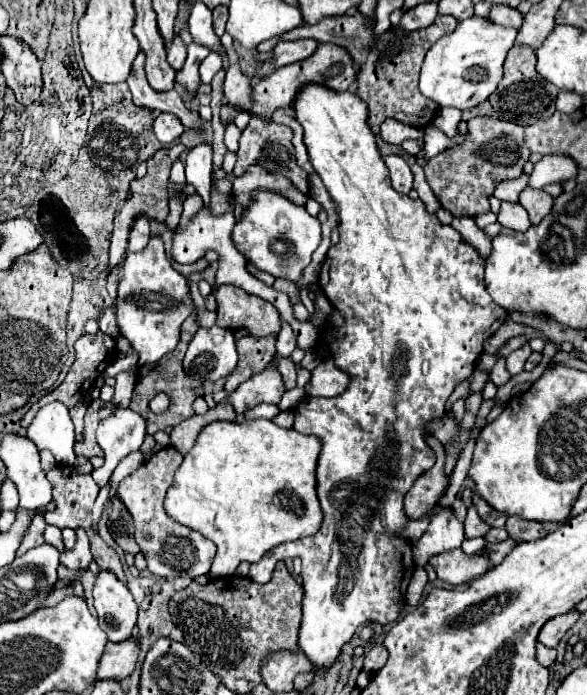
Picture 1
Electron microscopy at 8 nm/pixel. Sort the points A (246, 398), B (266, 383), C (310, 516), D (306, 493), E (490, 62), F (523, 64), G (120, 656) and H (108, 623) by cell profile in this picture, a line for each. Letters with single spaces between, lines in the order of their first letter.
A B
C D
E
F
G
H

